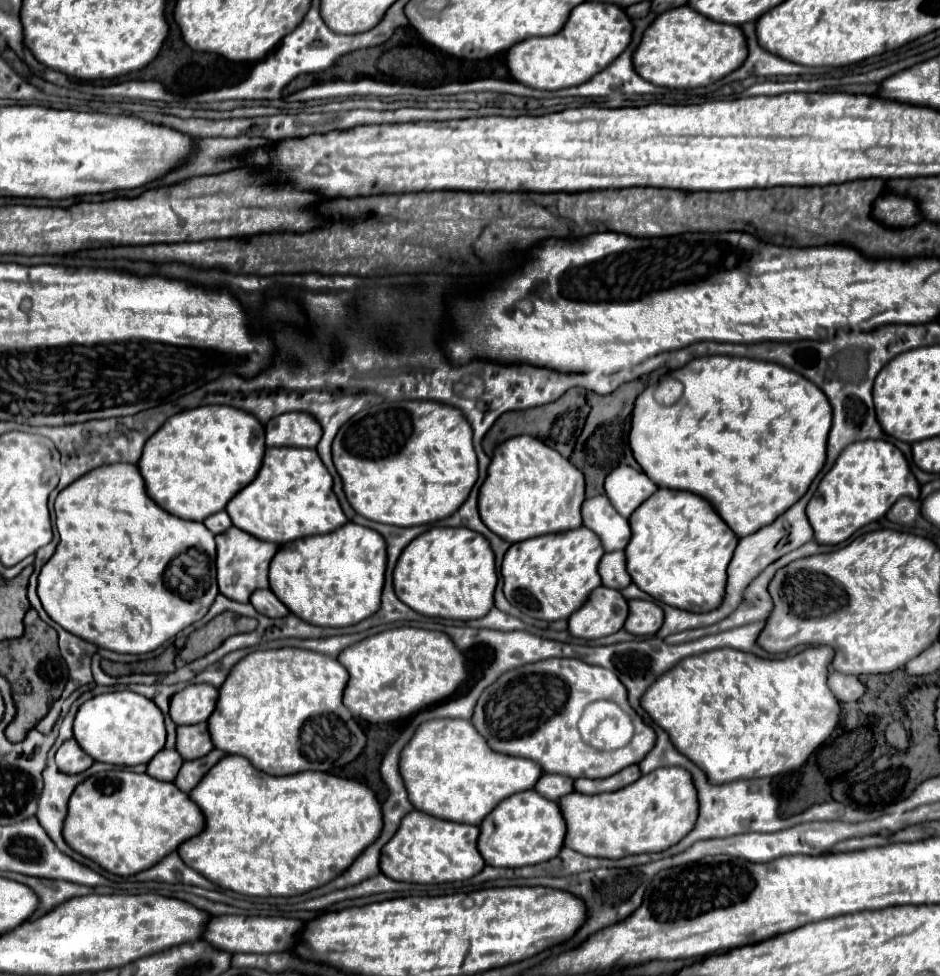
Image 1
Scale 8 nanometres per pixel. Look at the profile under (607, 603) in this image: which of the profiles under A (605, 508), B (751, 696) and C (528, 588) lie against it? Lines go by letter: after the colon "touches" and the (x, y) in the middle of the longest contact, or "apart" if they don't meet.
A: apart
B: apart
C: touches (583, 604)

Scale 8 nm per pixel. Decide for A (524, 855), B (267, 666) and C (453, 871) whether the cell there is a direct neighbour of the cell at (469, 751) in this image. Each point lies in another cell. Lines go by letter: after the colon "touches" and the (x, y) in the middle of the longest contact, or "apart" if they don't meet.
A: touches (501, 801)
B: apart
C: touches (445, 819)

